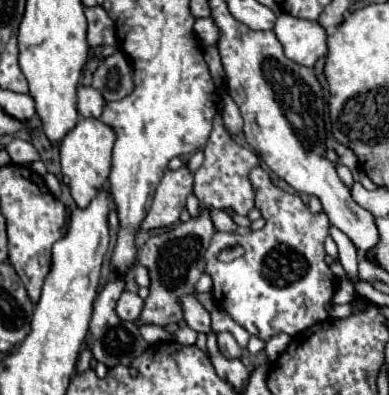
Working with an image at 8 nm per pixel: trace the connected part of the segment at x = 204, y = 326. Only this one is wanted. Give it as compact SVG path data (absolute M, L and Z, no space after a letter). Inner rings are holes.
M194 295L182 297L180 301L184 307L186 323L198 333L210 333L210 313L200 305L200 301Z

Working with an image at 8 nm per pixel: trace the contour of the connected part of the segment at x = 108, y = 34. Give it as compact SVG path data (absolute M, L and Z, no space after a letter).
M100 5L86 7L84 15L88 19L88 45L90 47L116 45L116 29L112 25L112 19L106 15L106 11Z

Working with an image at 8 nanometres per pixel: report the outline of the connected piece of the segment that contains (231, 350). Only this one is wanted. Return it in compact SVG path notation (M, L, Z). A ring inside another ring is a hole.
M218 333L218 345L220 345L220 353L224 353L224 357L240 357L242 349L236 343L236 339L230 333Z

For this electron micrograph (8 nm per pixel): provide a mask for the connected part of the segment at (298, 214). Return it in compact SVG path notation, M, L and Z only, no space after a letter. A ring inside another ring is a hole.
M262 167L250 171L250 181L256 191L256 207L262 211L266 225L248 235L216 233L206 251L206 273L214 281L212 295L218 307L250 335L264 341L278 333L288 333L292 337L312 327L316 321L326 321L330 317L334 275L324 261L324 239L330 221L324 211L312 213L298 195L274 187ZM236 245L244 249L242 257L230 263L218 261L220 251Z

